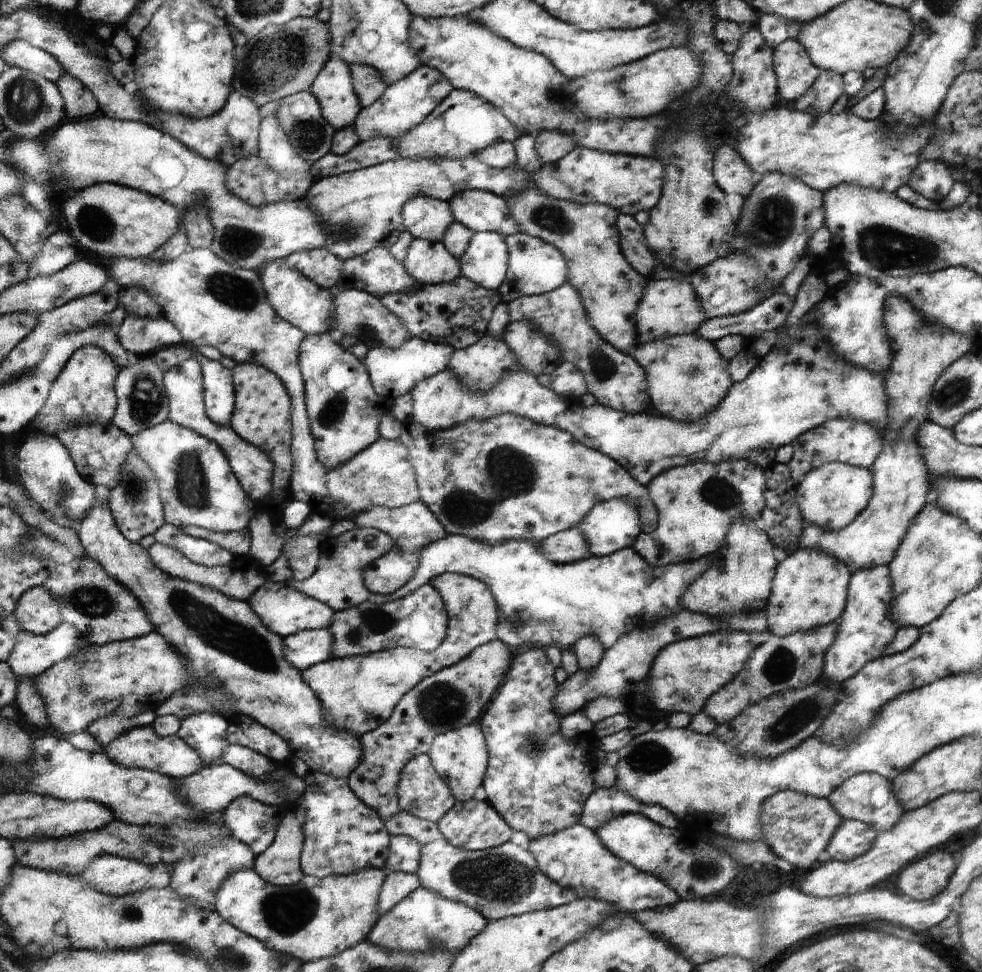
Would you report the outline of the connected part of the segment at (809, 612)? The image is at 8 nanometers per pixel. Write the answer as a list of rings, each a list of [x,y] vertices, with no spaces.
[[[796,548],[790,552],[775,572],[770,602],[764,609],[771,634],[783,637],[834,623],[846,610],[851,576],[851,569],[844,561],[819,550]]]

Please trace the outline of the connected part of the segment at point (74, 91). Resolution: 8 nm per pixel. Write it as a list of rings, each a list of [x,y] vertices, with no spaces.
[[[64,72],[59,87],[67,101],[67,116],[74,121],[101,113],[101,104],[95,92],[72,73]]]

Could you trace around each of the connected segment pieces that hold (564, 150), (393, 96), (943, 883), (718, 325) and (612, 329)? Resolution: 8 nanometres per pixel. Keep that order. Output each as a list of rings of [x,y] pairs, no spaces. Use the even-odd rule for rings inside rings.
[[[547,130],[536,134],[536,152],[540,160],[546,164],[558,163],[568,152],[577,147],[576,137],[568,132],[558,130]]]
[[[428,65],[408,75],[398,83],[387,85],[387,90],[370,107],[363,107],[354,123],[354,130],[360,141],[371,138],[402,138],[412,128],[422,123],[444,99],[454,90],[451,81],[439,71]]]
[[[936,850],[916,860],[898,874],[898,888],[914,900],[925,901],[942,894],[954,874],[954,860],[948,852]]]
[[[781,290],[777,293],[771,292],[755,307],[751,307],[750,311],[708,318],[697,333],[712,342],[728,335],[738,335],[744,339],[757,338],[768,330],[782,328],[794,304],[795,299]]]
[[[528,188],[527,191],[505,199],[509,202],[516,221],[521,225],[521,232],[541,238],[563,252],[567,259],[567,282],[579,291],[579,296],[586,306],[588,320],[592,320],[592,324],[596,324],[595,329],[599,334],[620,351],[625,352],[634,345],[636,338],[638,338],[635,314],[642,302],[644,291],[650,279],[632,268],[632,265],[623,255],[622,237],[619,235],[618,229],[618,210],[605,204],[578,204],[555,199],[533,188]]]

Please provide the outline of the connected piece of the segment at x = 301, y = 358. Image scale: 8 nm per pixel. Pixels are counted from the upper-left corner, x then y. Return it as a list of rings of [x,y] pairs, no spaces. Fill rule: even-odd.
[[[331,333],[304,334],[298,348],[298,364],[304,379],[306,410],[318,460],[327,468],[339,467],[354,459],[382,436],[379,426],[384,415],[389,412],[389,402],[375,391],[370,373],[363,361],[344,349]]]

